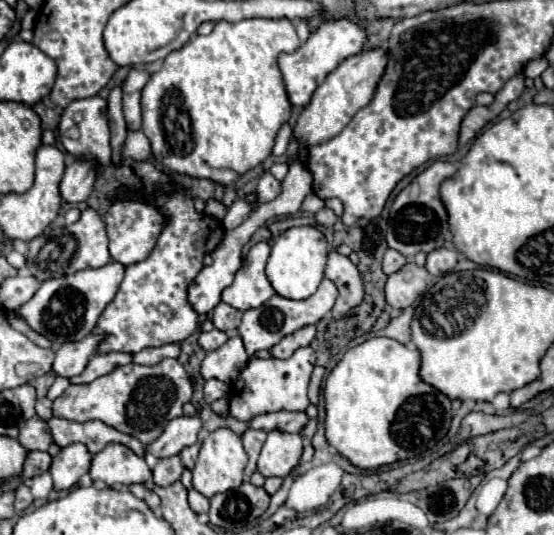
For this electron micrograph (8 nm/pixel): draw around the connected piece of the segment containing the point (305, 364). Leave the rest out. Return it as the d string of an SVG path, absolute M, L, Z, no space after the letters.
M311 347L297 349L289 359L251 359L241 371L229 393L229 413L239 421L271 411L305 411L309 405L307 385L315 367L315 351Z

